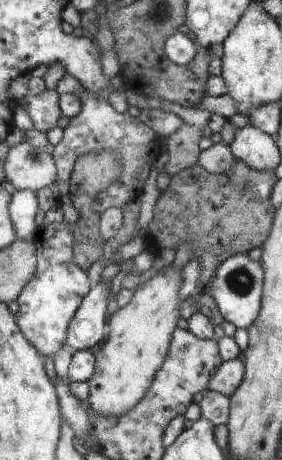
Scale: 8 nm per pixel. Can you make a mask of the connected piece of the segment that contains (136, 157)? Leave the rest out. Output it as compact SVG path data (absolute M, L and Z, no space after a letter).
M65 74L58 81L56 91L58 94L69 93L75 94L81 100L81 112L72 118L69 125L63 129L63 138L59 144L54 146L52 158L56 162L59 170L58 179L56 180L59 188L58 207L64 212L64 223L75 224L79 218L79 213L72 203L71 195L71 178L75 170L76 160L81 156L95 154L95 152L107 151L117 152L121 156L121 174L141 174L147 178L151 172L151 166L159 156L158 145L159 139L154 129L149 128L144 121L138 117L132 117L128 112L119 113L111 107L102 97L95 98L85 92L86 88L73 76Z

